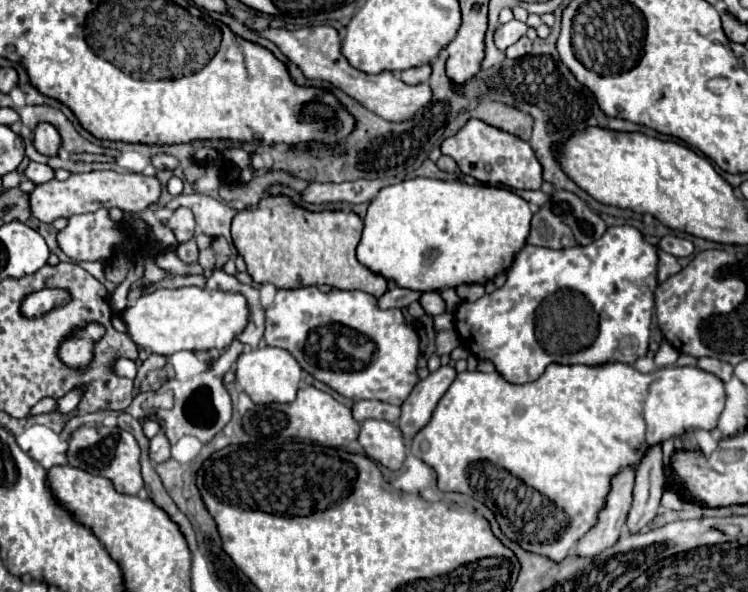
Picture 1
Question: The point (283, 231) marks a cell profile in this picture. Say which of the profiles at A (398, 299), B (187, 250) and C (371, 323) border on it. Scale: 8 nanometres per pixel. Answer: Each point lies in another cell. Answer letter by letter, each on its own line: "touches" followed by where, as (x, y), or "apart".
A: touches (384, 292)
B: apart
C: touches (356, 289)

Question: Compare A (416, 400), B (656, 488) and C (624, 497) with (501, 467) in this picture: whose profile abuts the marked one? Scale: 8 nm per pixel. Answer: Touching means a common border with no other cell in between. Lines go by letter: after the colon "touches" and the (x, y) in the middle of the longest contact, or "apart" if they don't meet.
A: touches (434, 410)
B: touches (643, 453)
C: touches (604, 504)

